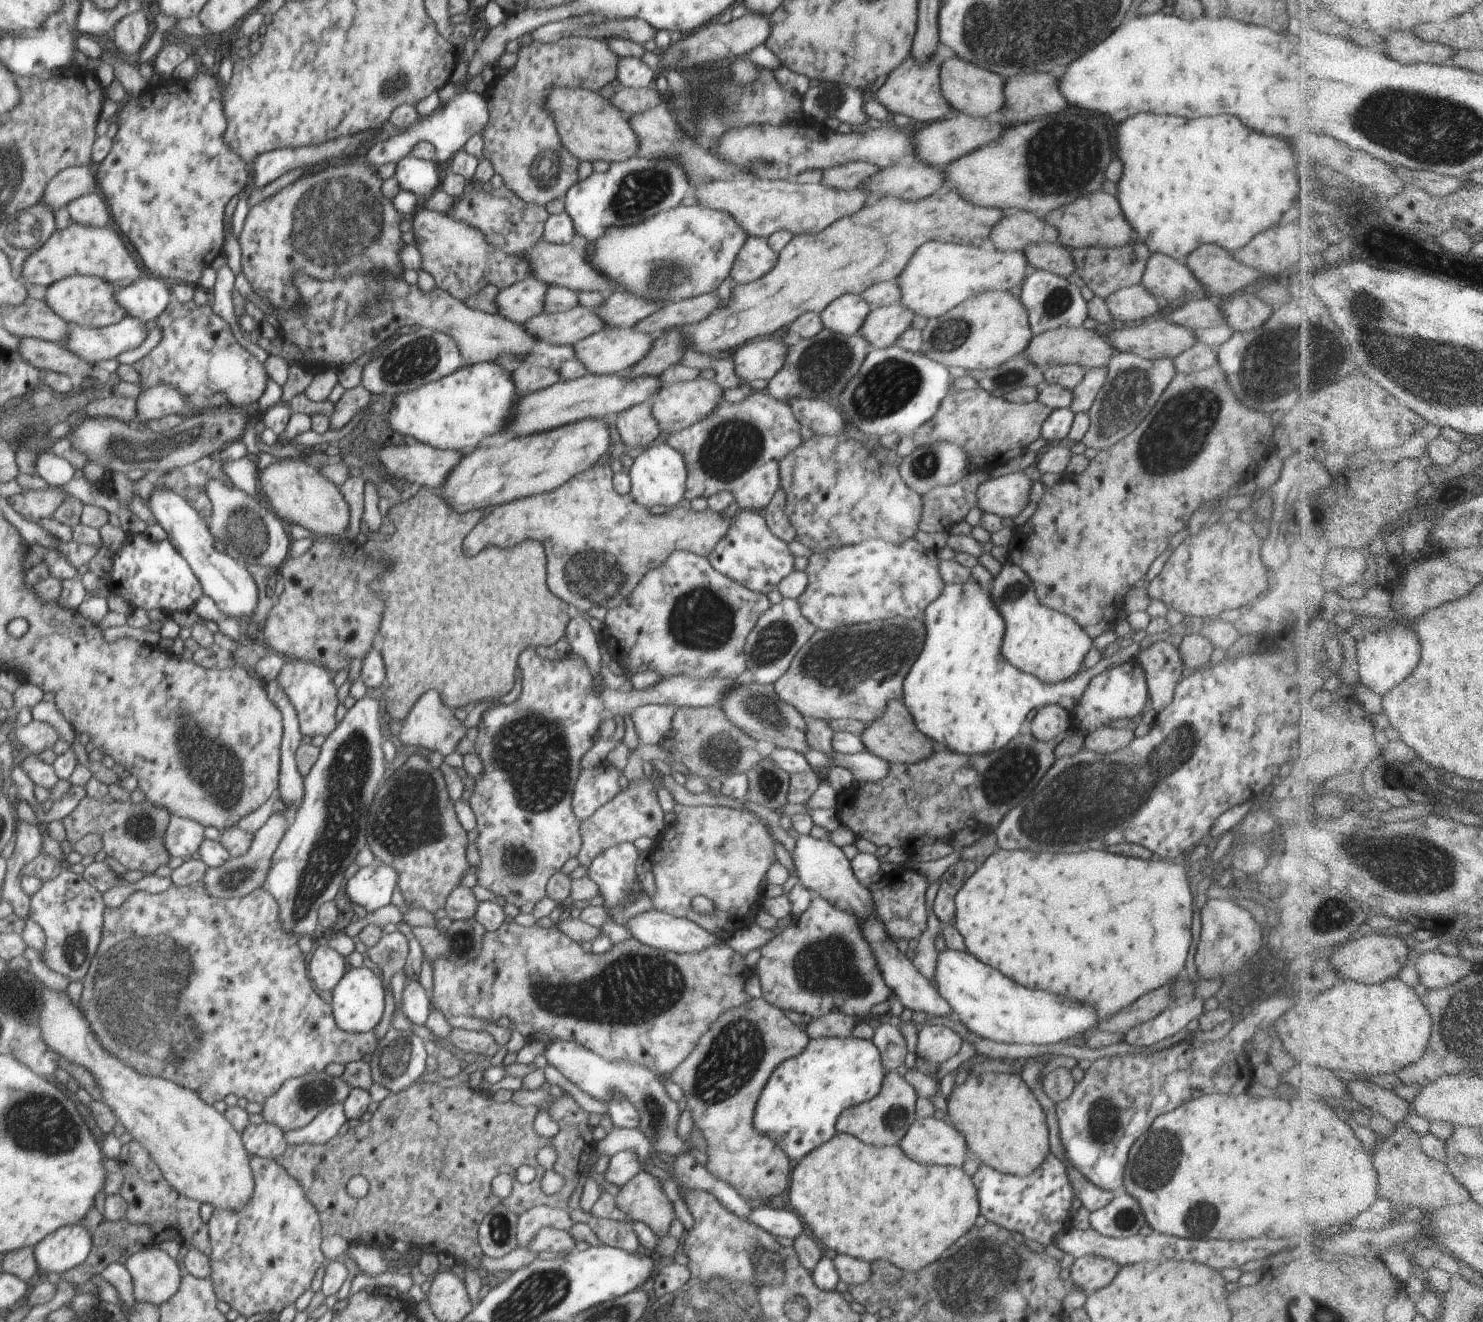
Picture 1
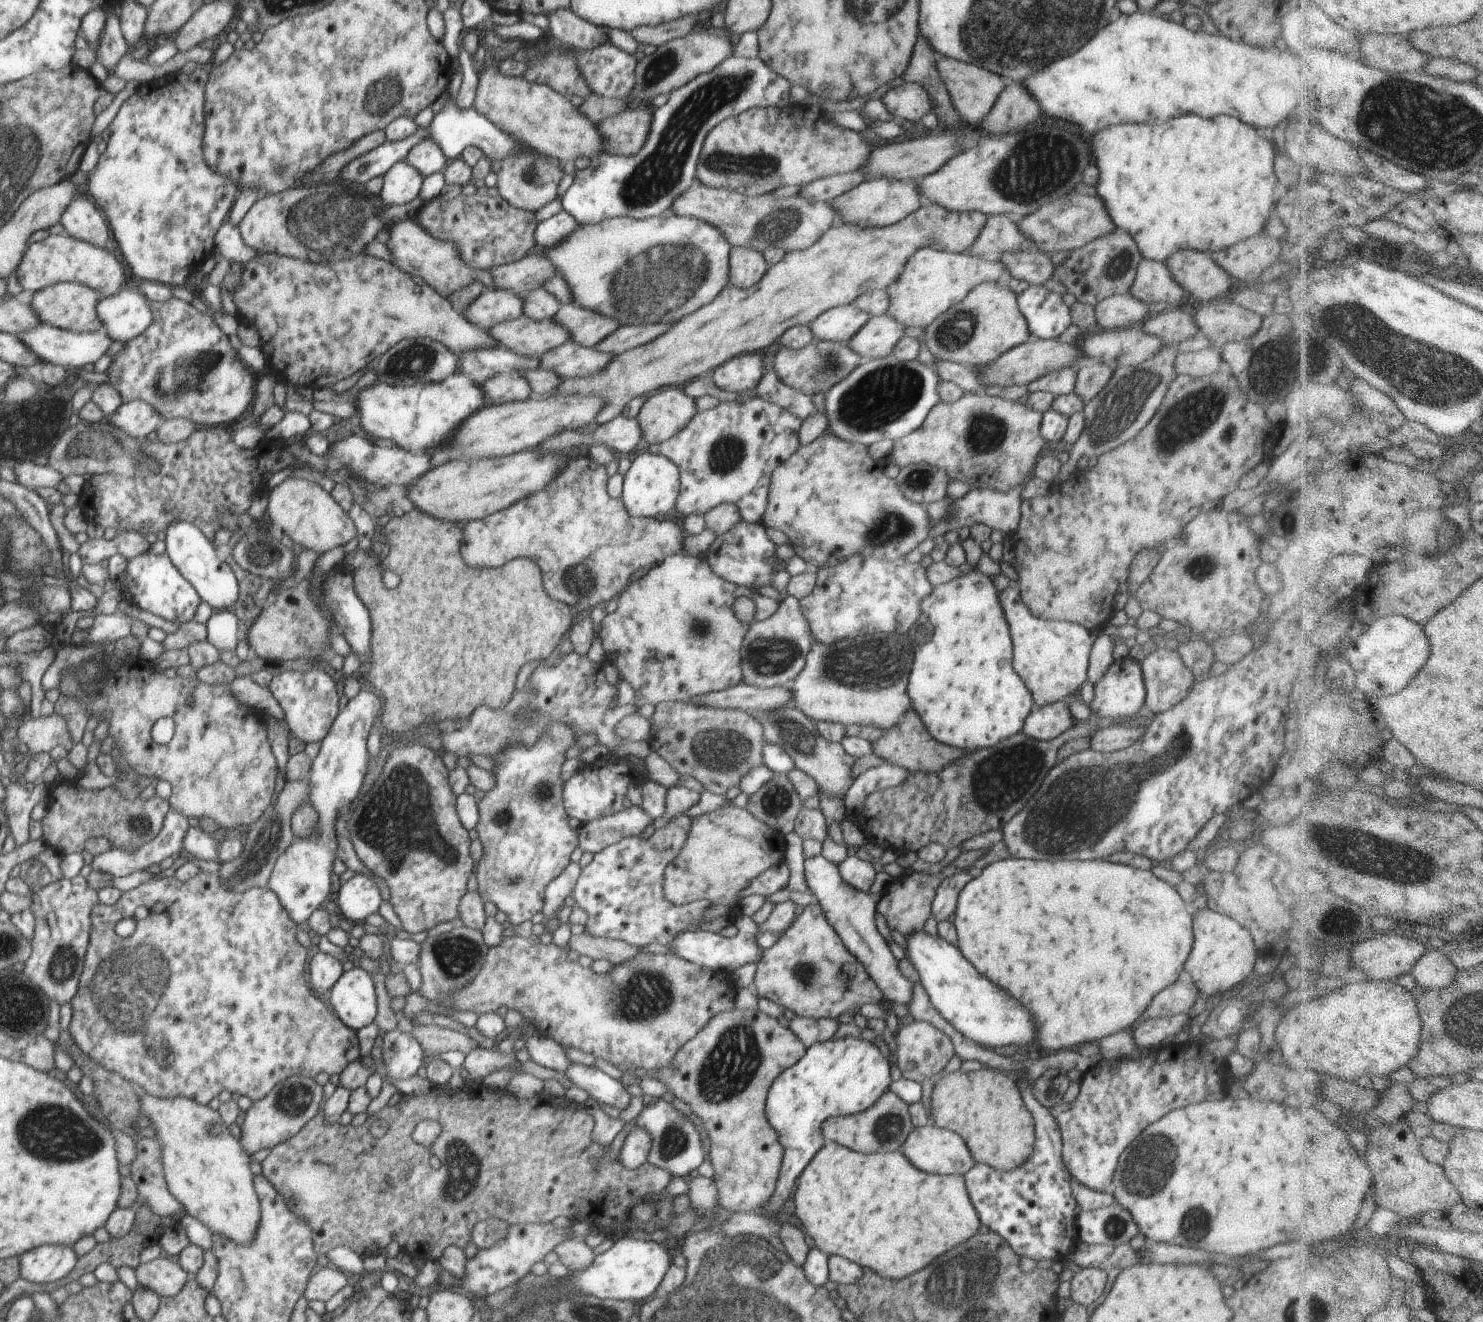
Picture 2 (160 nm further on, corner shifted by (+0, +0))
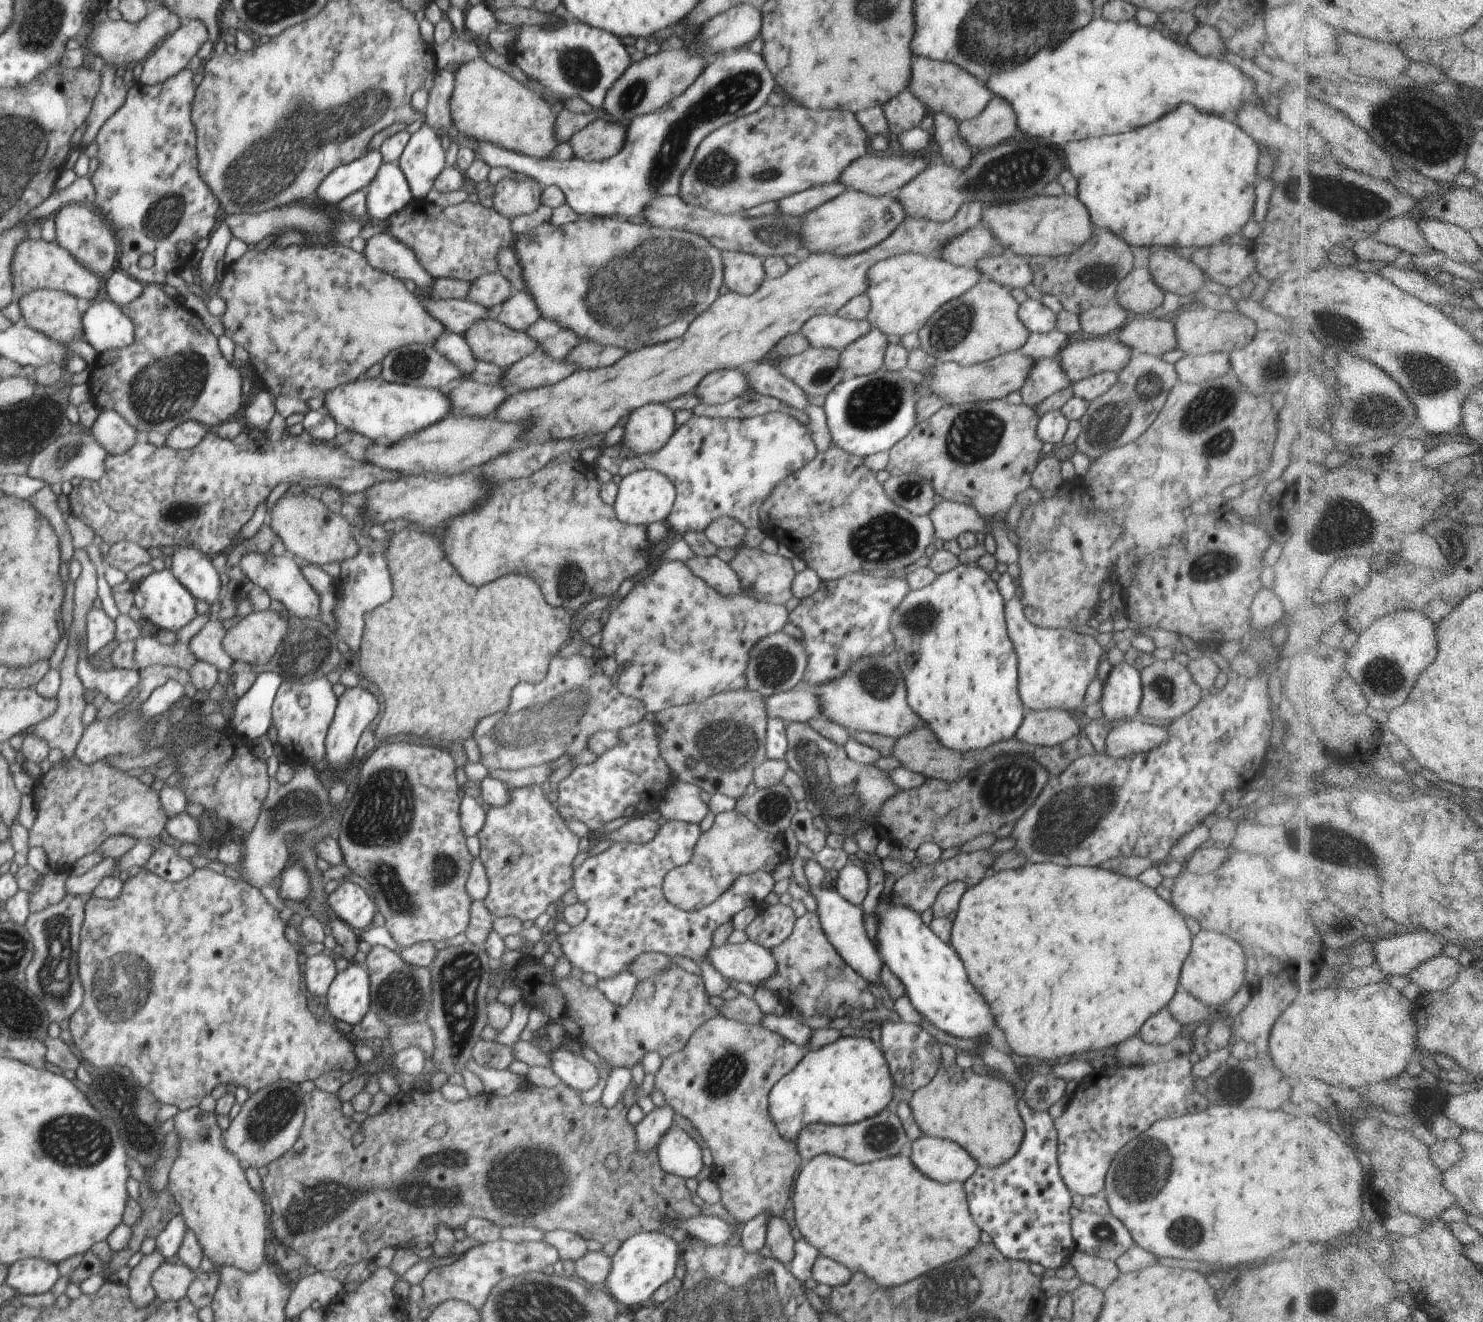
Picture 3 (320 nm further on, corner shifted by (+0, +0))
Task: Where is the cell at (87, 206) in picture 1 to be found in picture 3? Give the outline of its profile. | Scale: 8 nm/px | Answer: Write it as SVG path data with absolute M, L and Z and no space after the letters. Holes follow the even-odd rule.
M71 203L64 206L60 211L52 214L56 222L56 243L72 252L80 260L82 266L90 268L96 276L108 278L117 268L119 245L116 244L113 232L104 224L100 213L92 206L83 203Z

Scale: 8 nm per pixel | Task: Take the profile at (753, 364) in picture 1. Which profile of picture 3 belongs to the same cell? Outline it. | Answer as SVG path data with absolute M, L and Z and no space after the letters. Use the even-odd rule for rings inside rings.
M722 368L707 375L694 392L702 403L716 406L749 393L749 385L741 369Z

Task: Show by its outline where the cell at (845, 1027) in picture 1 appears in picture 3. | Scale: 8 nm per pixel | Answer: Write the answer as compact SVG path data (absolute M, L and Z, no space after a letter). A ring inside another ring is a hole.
M790 1013L782 1016L766 1014L762 1018L762 1026L780 1034L782 1038L790 1040L796 1046L808 1050L808 1042L812 1036L812 1028L808 1024L802 1024L798 1018L793 1018Z

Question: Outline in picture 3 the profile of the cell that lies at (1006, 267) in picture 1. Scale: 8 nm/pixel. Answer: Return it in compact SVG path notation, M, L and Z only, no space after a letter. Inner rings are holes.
M906 252L882 260L870 269L866 296L870 298L867 320L871 328L886 336L904 336L920 332L930 316L974 288L984 277L974 266L957 266L948 260L925 253Z

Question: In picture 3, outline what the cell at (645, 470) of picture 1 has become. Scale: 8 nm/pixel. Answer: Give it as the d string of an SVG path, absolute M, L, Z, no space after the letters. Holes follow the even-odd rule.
M642 468L622 478L613 508L616 510L616 517L623 524L647 526L666 521L672 511L675 497L676 490L668 476L650 468Z

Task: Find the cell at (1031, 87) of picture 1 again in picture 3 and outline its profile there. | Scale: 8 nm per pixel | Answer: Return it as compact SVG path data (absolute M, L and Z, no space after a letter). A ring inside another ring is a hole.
M1000 96L994 97L980 116L960 121L960 136L974 151L997 146L1018 130L1016 114Z

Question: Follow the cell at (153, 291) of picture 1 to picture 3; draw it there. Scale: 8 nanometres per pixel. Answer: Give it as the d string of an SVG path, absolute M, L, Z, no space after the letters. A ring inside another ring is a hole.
M112 300L92 302L82 316L84 339L98 353L125 348L134 342L134 322Z

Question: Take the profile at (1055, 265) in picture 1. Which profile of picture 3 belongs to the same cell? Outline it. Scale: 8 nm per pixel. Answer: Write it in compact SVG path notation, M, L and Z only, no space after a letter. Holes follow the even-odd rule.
M1006 249L1000 256L986 257L975 268L984 278L990 278L1010 289L1024 289L1033 282L1034 276L1028 258Z

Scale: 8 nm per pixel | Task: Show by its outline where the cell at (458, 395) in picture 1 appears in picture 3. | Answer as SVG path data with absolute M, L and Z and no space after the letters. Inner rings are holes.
M360 377L334 388L324 395L323 409L341 429L360 433L381 447L392 446L452 415L450 396L438 388L388 383L381 377Z

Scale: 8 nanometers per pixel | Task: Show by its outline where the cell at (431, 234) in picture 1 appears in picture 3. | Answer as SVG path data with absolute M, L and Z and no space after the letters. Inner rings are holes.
M387 231L376 234L365 244L363 254L372 268L378 268L402 281L412 280L419 293L430 292L436 278L422 268L418 256L412 248L408 248L408 244L402 244L402 240L394 238Z

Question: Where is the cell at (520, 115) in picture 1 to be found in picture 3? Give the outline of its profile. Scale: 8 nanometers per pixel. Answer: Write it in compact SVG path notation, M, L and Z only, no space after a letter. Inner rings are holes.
M502 178L494 188L494 210L502 216L514 219L521 215L529 215L540 206L543 186L538 178L518 180L518 178Z

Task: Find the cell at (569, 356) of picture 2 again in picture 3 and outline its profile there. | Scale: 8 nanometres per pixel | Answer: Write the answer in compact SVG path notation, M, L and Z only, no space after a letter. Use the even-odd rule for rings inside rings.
M536 349L530 356L508 367L504 372L504 380L500 384L508 391L552 386L578 370L576 364L566 362L565 359L554 360L546 352Z

